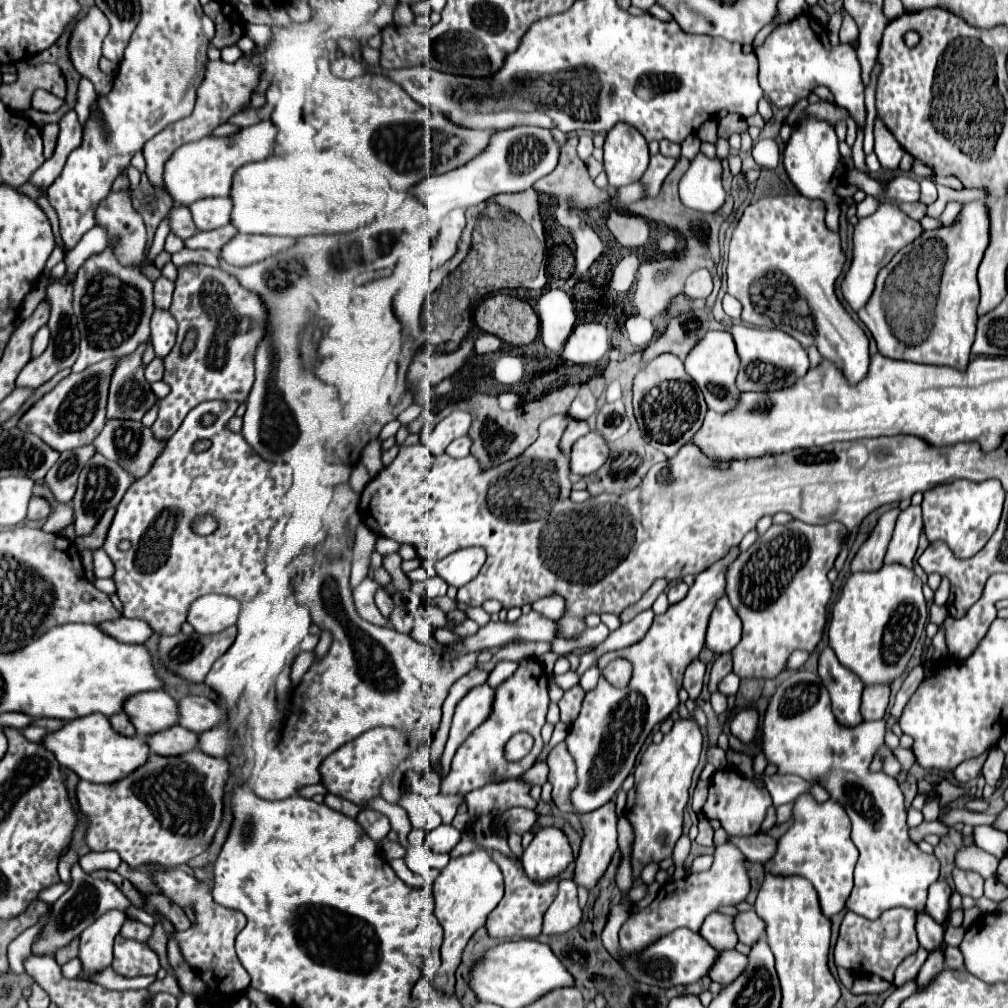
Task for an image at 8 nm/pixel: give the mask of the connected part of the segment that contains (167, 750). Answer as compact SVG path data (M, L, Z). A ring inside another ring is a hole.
M172 725L164 731L158 731L156 735L146 735L144 741L148 743L150 751L156 755L182 755L196 747L198 737L196 733L180 725Z

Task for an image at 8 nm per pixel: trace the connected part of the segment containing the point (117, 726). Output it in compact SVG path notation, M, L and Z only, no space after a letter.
M116 713L110 717L110 725L116 733L124 735L124 737L134 737L136 735L136 729L132 727L132 723L128 721L128 717L124 713Z

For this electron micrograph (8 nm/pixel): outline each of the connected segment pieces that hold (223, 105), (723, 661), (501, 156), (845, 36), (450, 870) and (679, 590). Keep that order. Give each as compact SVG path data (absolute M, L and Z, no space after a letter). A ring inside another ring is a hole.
M240 57L236 63L226 63L222 59L210 61L206 65L206 77L204 77L202 85L198 87L198 99L196 99L196 107L194 107L192 115L168 125L164 131L160 131L156 137L152 137L152 141L148 141L144 145L142 151L146 157L146 173L148 173L150 181L156 187L164 187L164 179L162 179L164 163L170 159L170 155L184 143L208 137L212 133L212 129L226 123L232 115L236 115L240 111L240 107L244 109L244 105L250 103L252 89L256 87L258 81L260 81L258 67L248 57Z
M722 653L716 657L712 671L710 671L710 691L716 691L716 685L722 677L726 677L732 671L732 655L730 653Z
M516 125L510 129L498 131L490 139L490 145L476 159L448 173L430 175L428 179L412 187L408 193L424 203L430 217L438 219L452 209L458 209L458 207L468 209L498 193L516 193L516 191L530 189L538 179L542 179L556 167L558 153L560 153L560 147L552 139L548 129Z
M842 9L842 29L840 29L840 41L850 41L858 37L858 27L856 27L856 21Z
M476 849L468 855L452 857L450 863L440 871L438 879L433 885L435 902L434 913L444 929L444 943L442 943L442 965L438 969L434 987L444 995L454 993L454 971L460 965L462 951L476 929L486 923L488 913L500 903L504 895L504 881L500 867L492 861L490 853L484 849Z
M676 581L666 589L666 595L668 595L670 603L678 603L680 599L686 597L686 593L688 593L688 585L684 581Z

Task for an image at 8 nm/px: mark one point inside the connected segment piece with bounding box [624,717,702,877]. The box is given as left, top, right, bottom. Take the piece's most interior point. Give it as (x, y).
(655, 805)

